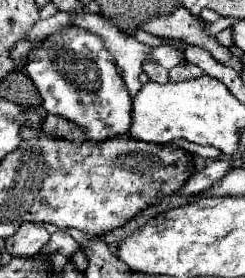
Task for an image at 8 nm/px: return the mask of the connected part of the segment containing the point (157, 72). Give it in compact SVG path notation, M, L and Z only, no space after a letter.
M146 62L146 64L144 64L144 72L146 72L148 78L154 80L154 82L160 82L160 84L168 82L168 72L166 72L162 66L154 64L154 62Z

